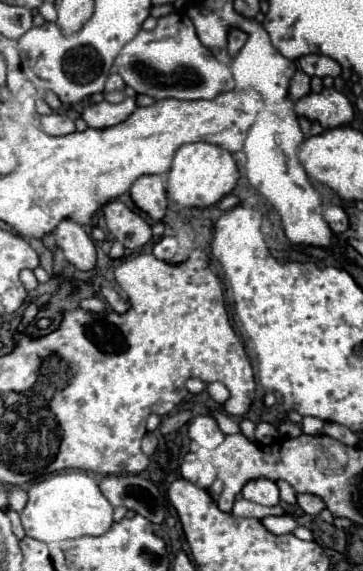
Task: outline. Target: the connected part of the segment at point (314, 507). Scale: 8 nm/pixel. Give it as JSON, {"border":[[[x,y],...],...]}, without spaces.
{"border":[[[300,493],[296,499],[298,499],[298,505],[302,507],[302,511],[310,513],[310,515],[318,515],[326,507],[324,501],[320,497],[316,497],[316,495],[304,495],[304,493]]]}

